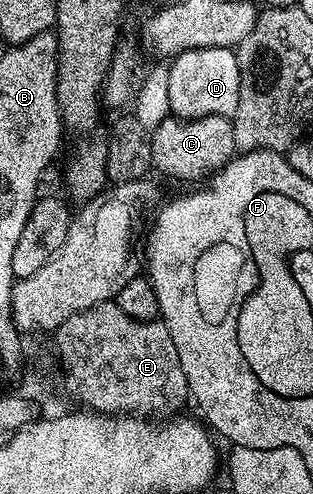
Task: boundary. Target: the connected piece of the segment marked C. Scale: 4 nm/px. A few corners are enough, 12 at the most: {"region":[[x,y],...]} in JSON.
{"region":[[170,114],[150,135],[153,168],[177,180],[234,156],[228,116]]}

